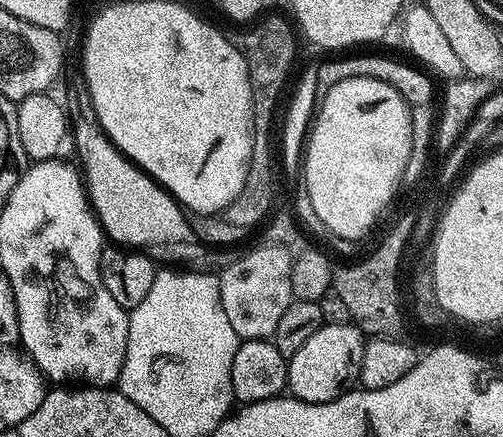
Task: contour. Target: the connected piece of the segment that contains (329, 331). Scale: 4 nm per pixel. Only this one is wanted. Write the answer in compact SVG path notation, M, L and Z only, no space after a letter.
M354 323L324 324L287 361L287 388L290 395L307 404L324 404L343 395L359 379L364 343L364 333Z

